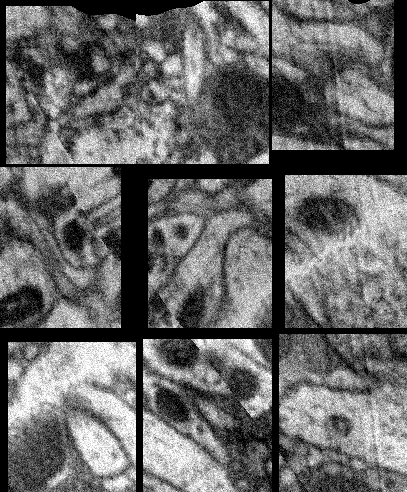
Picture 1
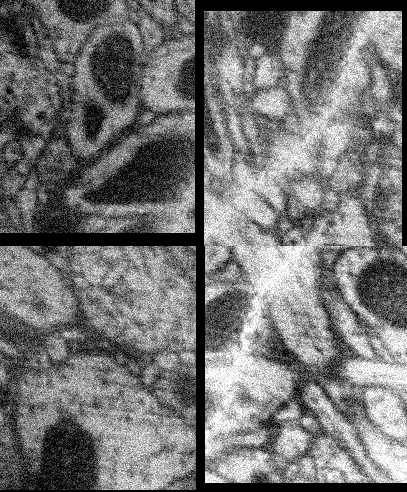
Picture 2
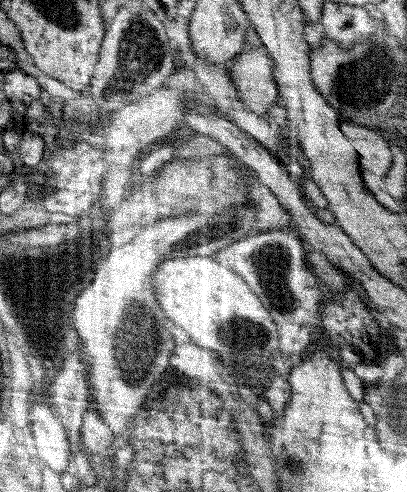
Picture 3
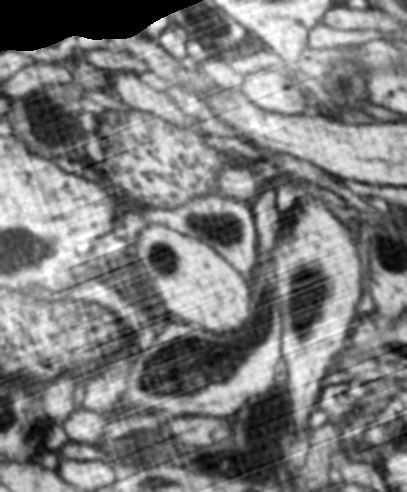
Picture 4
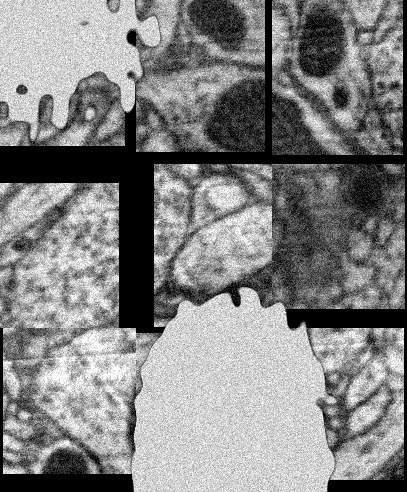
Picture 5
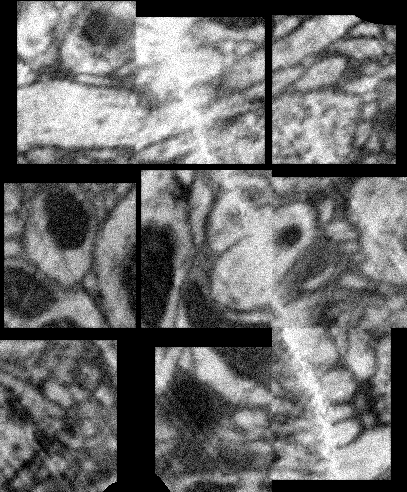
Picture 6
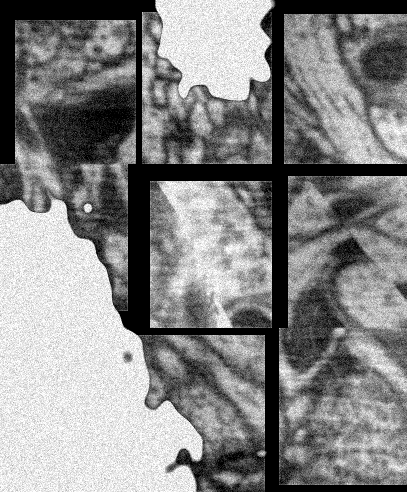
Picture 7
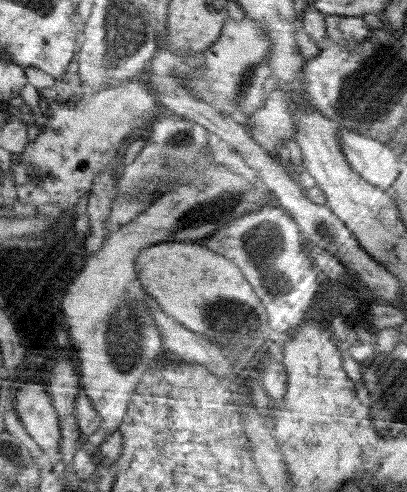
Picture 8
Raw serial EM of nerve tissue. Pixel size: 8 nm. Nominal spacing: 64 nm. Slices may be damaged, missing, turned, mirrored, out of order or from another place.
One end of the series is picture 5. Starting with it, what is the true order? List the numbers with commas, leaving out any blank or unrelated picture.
5, 2, 6, 4, 7, 3, 8, 1

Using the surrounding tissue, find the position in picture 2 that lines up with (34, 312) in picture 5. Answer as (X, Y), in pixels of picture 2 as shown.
(178, 335)

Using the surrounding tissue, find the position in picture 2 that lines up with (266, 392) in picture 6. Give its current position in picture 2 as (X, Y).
(294, 85)

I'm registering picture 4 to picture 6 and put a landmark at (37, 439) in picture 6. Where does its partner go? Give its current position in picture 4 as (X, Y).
(381, 467)

